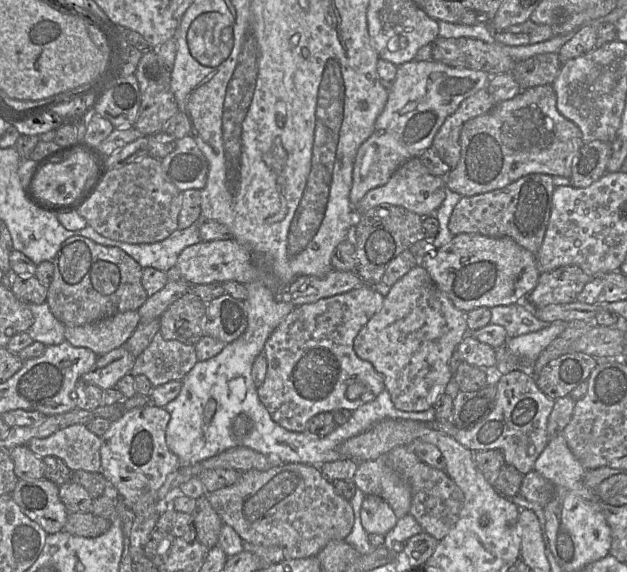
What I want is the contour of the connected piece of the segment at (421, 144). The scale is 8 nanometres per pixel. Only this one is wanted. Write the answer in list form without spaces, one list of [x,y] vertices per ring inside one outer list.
[[[432,59],[411,61],[397,67],[395,82],[388,90],[388,99],[376,119],[374,132],[361,144],[354,160],[349,194],[353,206],[369,190],[386,184],[401,164],[431,148],[446,118],[463,100],[487,88],[491,79],[484,71],[454,68]]]

